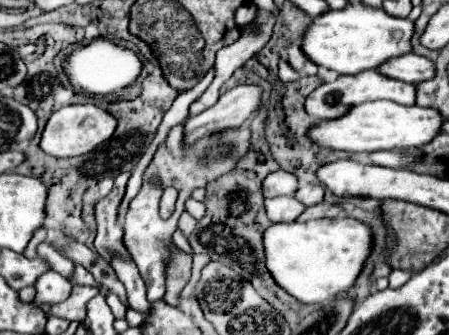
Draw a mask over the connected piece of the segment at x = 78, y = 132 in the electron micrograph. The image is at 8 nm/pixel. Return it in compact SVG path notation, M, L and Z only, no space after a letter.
M68 105L54 111L44 127L40 149L54 157L78 157L100 145L102 141L110 139L116 129L116 119L96 105Z

